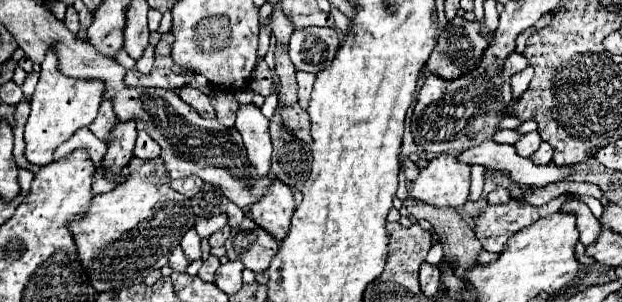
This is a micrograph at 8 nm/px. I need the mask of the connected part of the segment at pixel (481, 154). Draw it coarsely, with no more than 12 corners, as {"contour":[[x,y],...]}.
{"contour":[[485,140],[459,160],[543,188],[573,174],[553,162],[537,166],[515,146]]}

